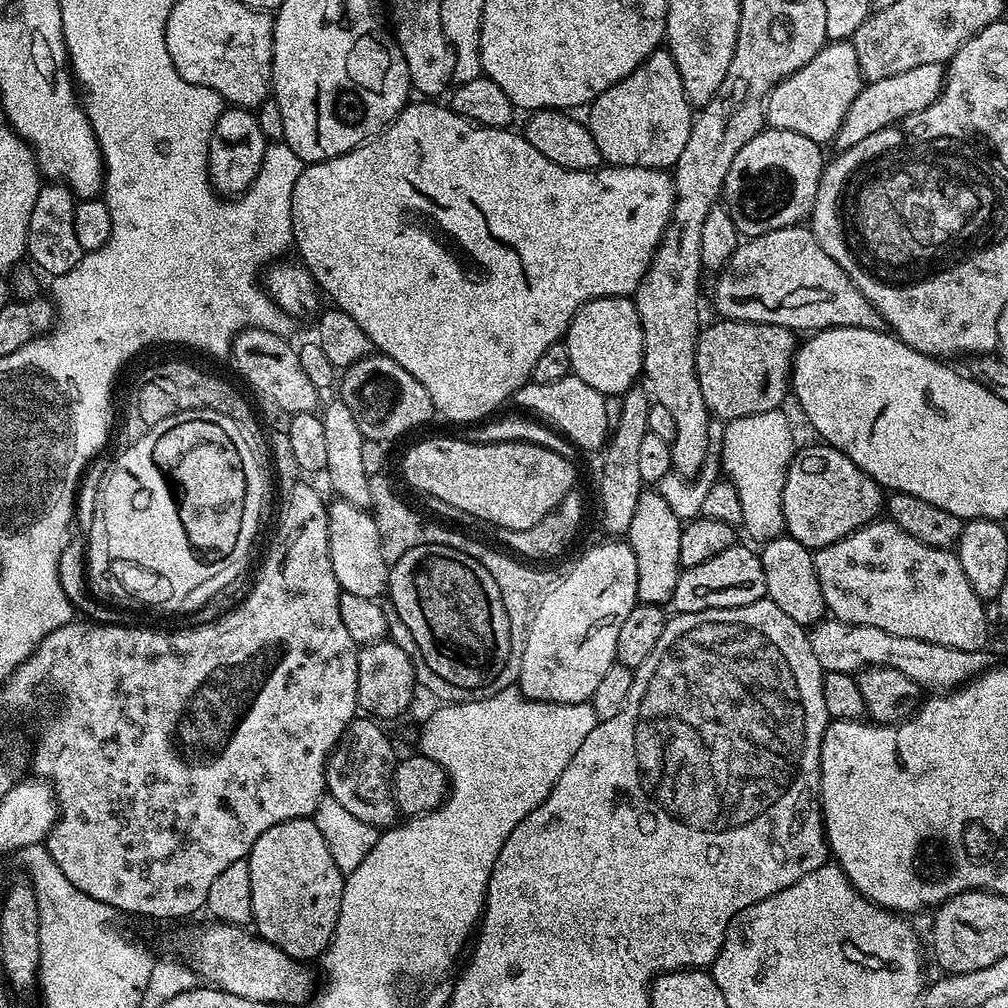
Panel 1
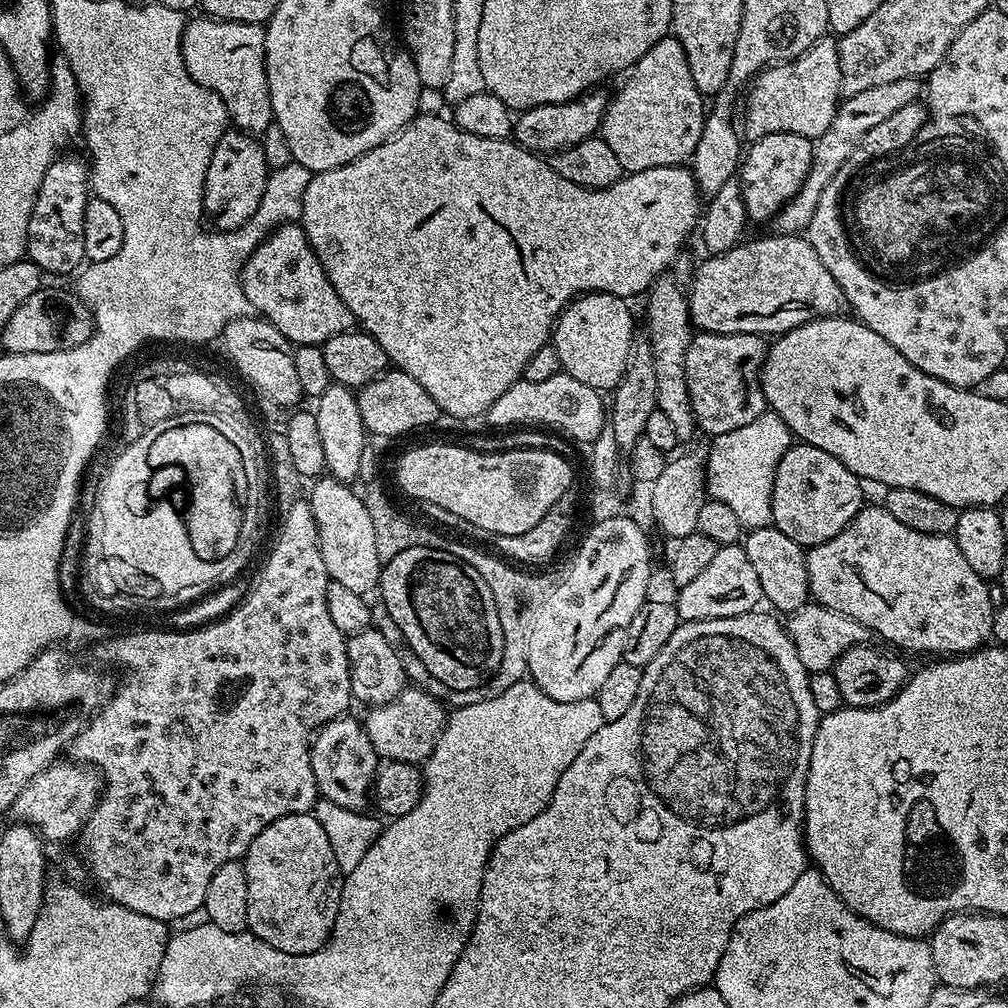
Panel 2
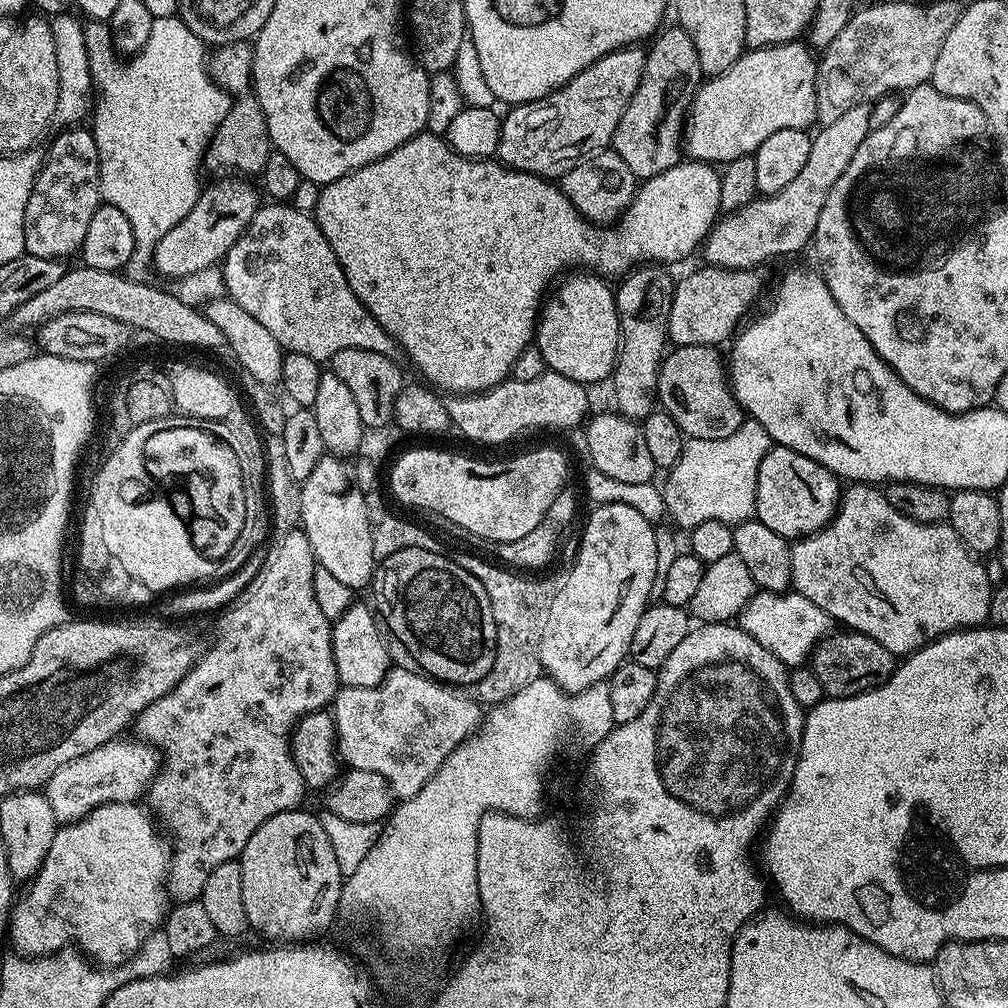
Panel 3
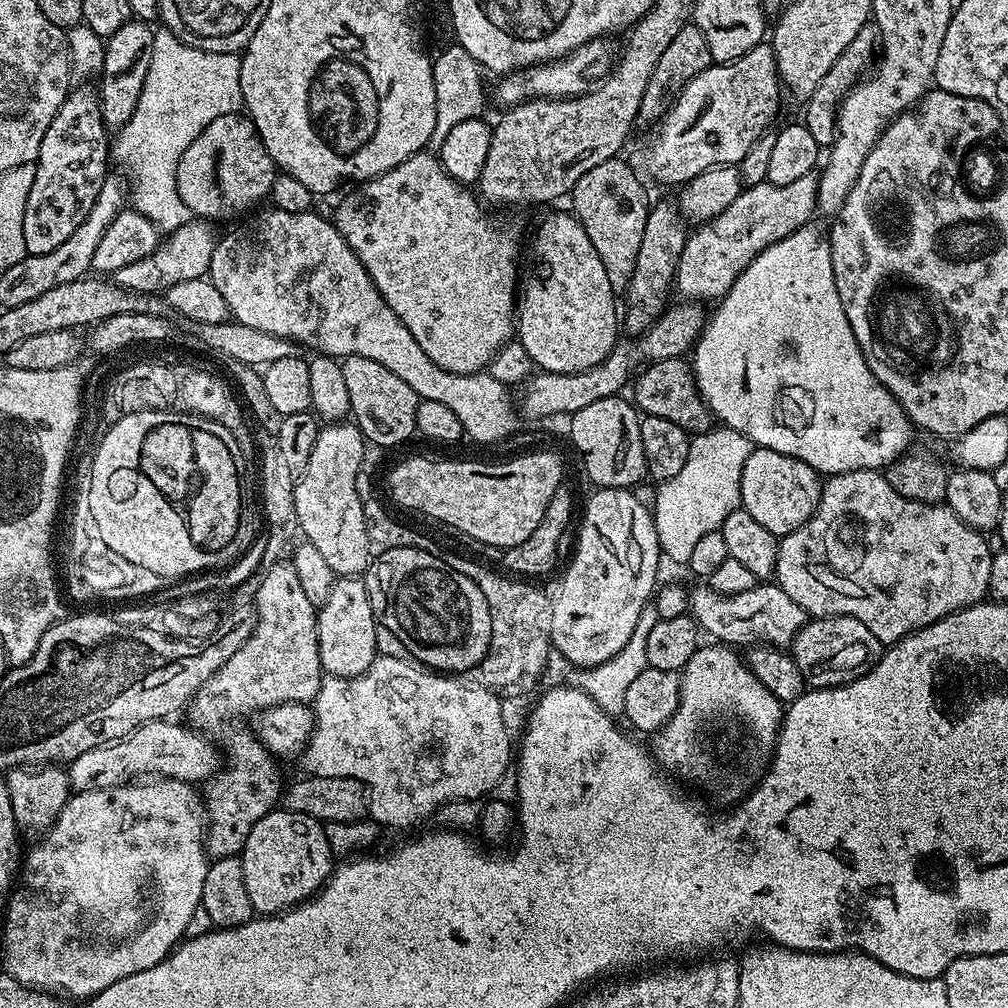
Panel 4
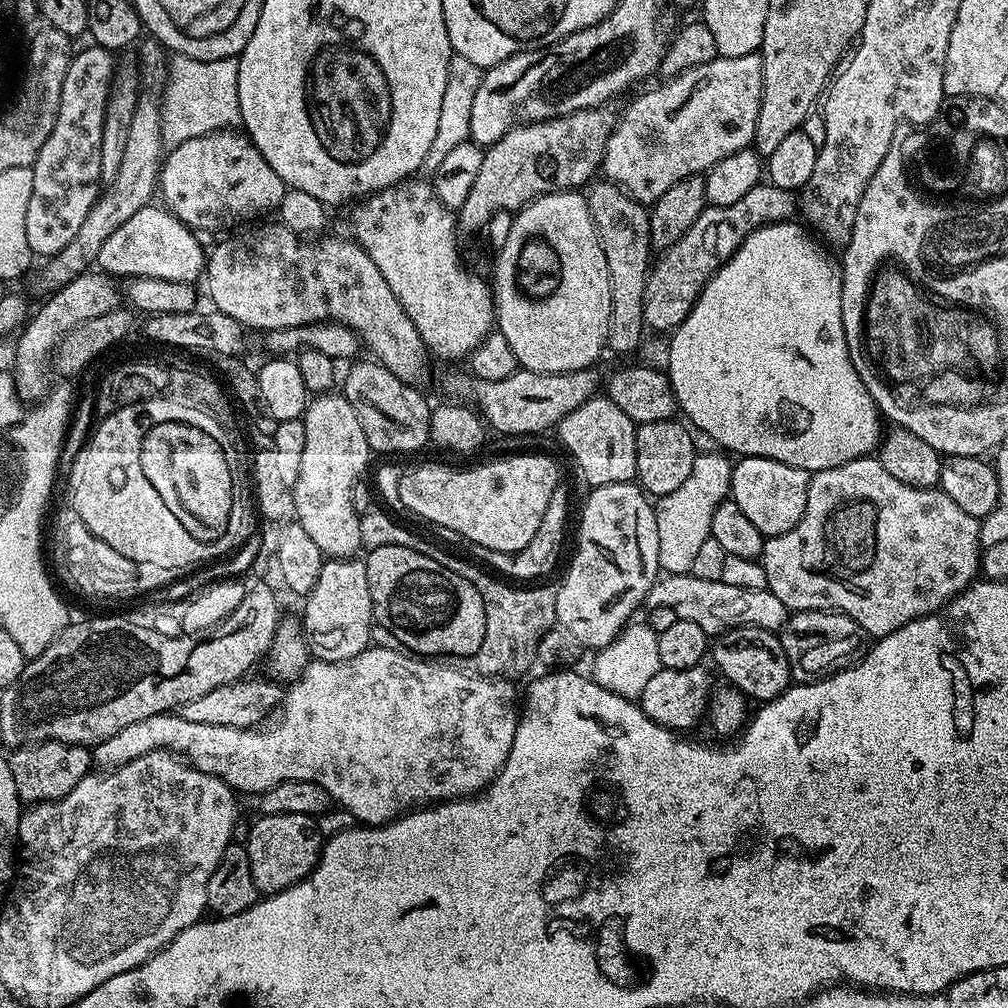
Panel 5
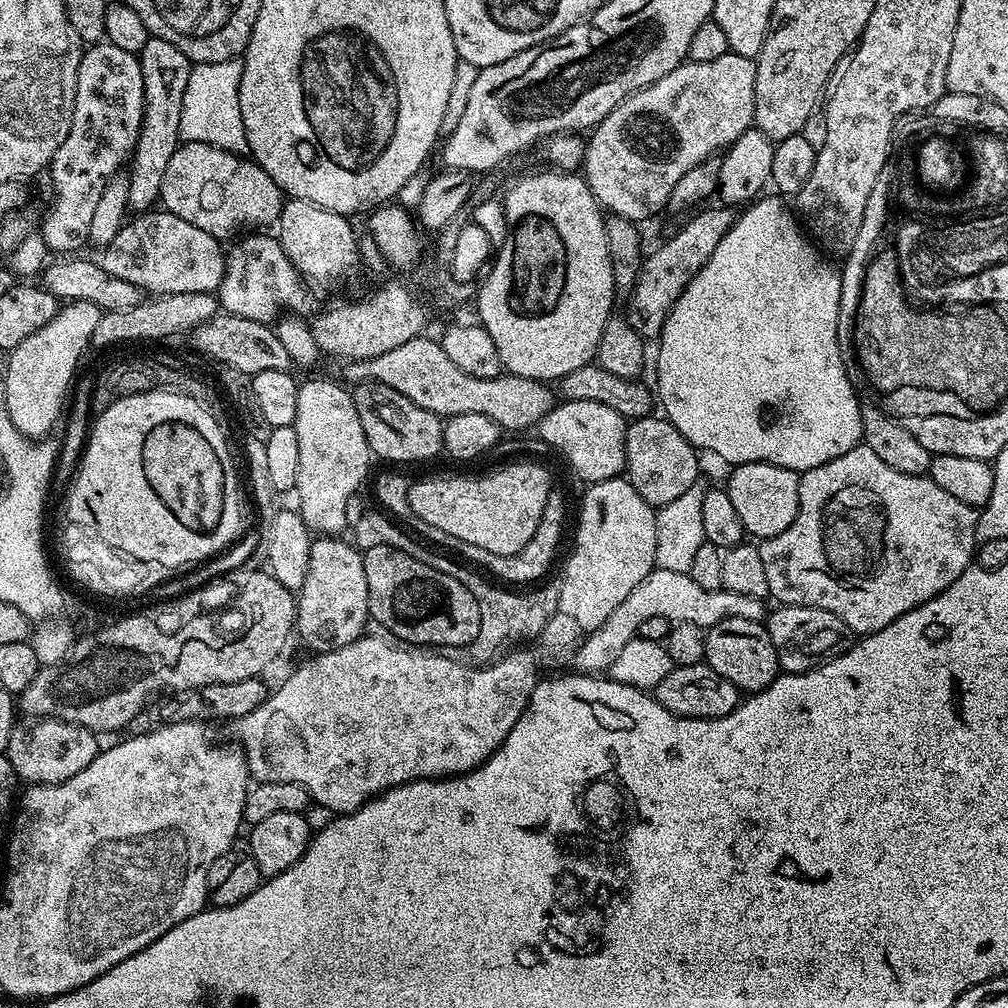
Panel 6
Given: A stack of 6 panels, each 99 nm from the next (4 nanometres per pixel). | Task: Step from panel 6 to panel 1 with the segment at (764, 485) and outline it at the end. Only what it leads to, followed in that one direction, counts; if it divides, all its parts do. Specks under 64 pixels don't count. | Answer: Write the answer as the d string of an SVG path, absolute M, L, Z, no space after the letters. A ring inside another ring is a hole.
M823 442L793 455L786 470L782 490L782 514L787 535L810 550L825 548L852 532L866 527L881 515L886 496L874 478L870 478L846 454Z

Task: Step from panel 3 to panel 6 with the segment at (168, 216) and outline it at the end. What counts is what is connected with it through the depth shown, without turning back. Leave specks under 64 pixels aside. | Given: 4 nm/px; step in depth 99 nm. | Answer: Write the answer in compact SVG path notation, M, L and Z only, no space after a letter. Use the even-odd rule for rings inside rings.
M240 58L221 64L198 64L193 67L190 82L186 82L186 94L182 98L181 141L213 144L237 154L248 152L242 110L238 102L243 69L244 62Z

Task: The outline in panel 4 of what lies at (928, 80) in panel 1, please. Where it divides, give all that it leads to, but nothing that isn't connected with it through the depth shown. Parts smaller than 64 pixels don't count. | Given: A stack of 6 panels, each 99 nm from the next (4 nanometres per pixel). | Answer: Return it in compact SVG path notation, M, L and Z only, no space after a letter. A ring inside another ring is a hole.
M815 171L802 174L798 182L789 182L786 186L762 183L749 184L718 214L707 222L701 223L697 232L693 231L684 243L682 254L676 267L677 293L681 292L688 302L719 301L726 295L742 270L774 242L782 242L794 230L806 226L817 215L818 176Z

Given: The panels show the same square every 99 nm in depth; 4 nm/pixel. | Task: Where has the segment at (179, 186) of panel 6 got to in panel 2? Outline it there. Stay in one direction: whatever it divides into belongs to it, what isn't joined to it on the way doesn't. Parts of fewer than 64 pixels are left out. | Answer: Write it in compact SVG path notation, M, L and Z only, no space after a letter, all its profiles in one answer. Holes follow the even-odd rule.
M189 19L180 36L180 53L190 78L198 86L218 94L226 106L231 123L239 131L262 134L274 122L268 71L266 70L265 29L259 24L233 20Z

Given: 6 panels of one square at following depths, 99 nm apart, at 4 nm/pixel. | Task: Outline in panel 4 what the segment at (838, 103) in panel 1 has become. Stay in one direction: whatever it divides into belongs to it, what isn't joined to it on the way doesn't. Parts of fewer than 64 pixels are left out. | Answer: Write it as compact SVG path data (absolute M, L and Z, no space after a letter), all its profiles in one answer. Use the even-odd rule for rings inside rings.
M762 42L742 58L731 60L728 64L713 63L711 68L702 70L702 74L694 77L676 95L675 102L670 105L655 129L656 140L634 149L630 155L631 163L649 181L652 179L660 184L676 184L675 186L683 186L711 168L739 165L740 160L746 158L746 150L750 150L760 135L773 127L772 119L780 112L780 92L782 93L782 85L776 74L776 59L771 43Z

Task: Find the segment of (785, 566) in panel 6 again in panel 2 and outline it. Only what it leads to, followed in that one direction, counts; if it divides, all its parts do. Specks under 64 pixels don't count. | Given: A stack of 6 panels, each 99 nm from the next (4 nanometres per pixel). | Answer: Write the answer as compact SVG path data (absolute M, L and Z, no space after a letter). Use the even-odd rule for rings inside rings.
M865 506L855 520L838 535L807 549L808 590L811 599L835 612L862 622L869 633L881 636L900 648L936 654L967 654L975 652L992 640L994 603L988 593L989 585L962 558L952 536L935 536L902 526L894 514L882 506Z

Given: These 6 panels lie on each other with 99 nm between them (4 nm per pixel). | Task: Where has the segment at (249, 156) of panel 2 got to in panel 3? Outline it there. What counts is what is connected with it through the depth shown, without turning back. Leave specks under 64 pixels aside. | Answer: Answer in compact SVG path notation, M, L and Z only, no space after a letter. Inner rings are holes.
M236 183L240 184L212 184L209 188L207 185L194 202L194 210L190 210L190 214L186 214L182 222L166 230L166 234L162 234L152 252L151 267L156 267L173 282L179 282L198 270L219 265L230 246L238 242L254 214L262 207L261 193L248 185L251 183Z

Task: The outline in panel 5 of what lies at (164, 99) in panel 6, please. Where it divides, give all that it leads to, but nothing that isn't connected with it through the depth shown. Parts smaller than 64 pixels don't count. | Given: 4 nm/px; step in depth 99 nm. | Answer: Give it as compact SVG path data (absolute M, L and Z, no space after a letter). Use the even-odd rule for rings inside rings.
M151 38L145 39L139 48L138 71L142 77L142 91L138 106L134 110L134 122L130 122L126 150L122 150L122 166L118 168L114 182L103 189L100 199L86 216L86 222L82 222L82 230L78 232L74 242L70 242L66 250L47 257L45 264L48 265L45 268L37 267L31 273L32 288L40 298L62 290L62 286L74 282L74 278L89 271L96 264L96 255L98 250L102 250L106 238L110 238L110 234L114 234L114 230L118 230L118 226L122 226L126 218L131 218L138 214L138 210L149 207L153 203L152 195L157 195L166 155L160 109L162 93L168 82L170 53L164 45Z

